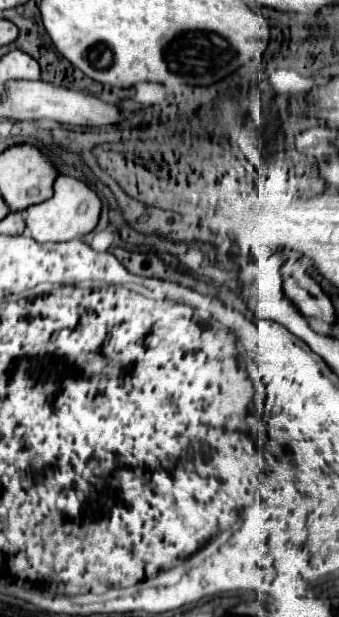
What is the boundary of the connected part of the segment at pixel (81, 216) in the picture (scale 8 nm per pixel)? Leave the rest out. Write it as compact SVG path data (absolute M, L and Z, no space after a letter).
M67 175L57 177L53 189L55 189L55 195L51 199L31 205L29 209L23 211L31 237L39 243L49 243L49 241L69 241L69 239L75 239L75 237L81 237L93 231L101 215L99 195L81 179L67 177Z

